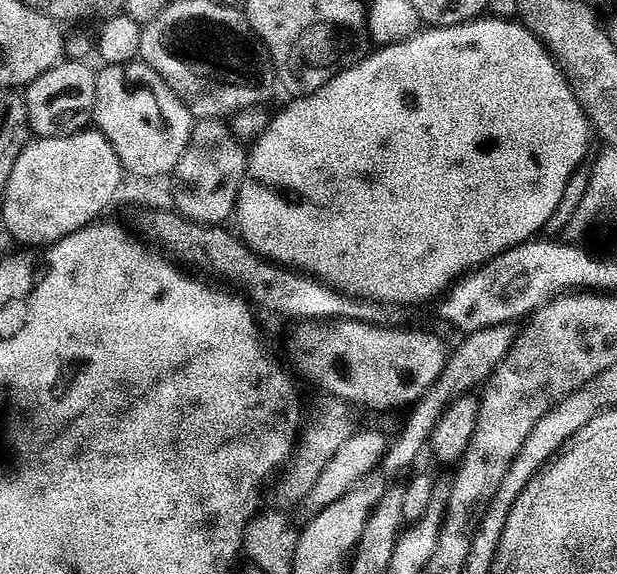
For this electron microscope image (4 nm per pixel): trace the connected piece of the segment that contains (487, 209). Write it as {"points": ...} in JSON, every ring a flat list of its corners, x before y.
{"points":[[482,16,475,22,458,26,425,28,414,38,376,52,358,66,342,69,314,94,293,100,278,118,276,115,270,121,267,132,252,143,249,179,242,184,241,195,238,193,235,198,235,222,241,225,240,237,254,254,304,272,342,294,382,304,425,302,436,294,444,295,458,279,478,266,540,235,537,233,556,216,569,190,569,177,589,154,591,127,553,55,520,21]]}

